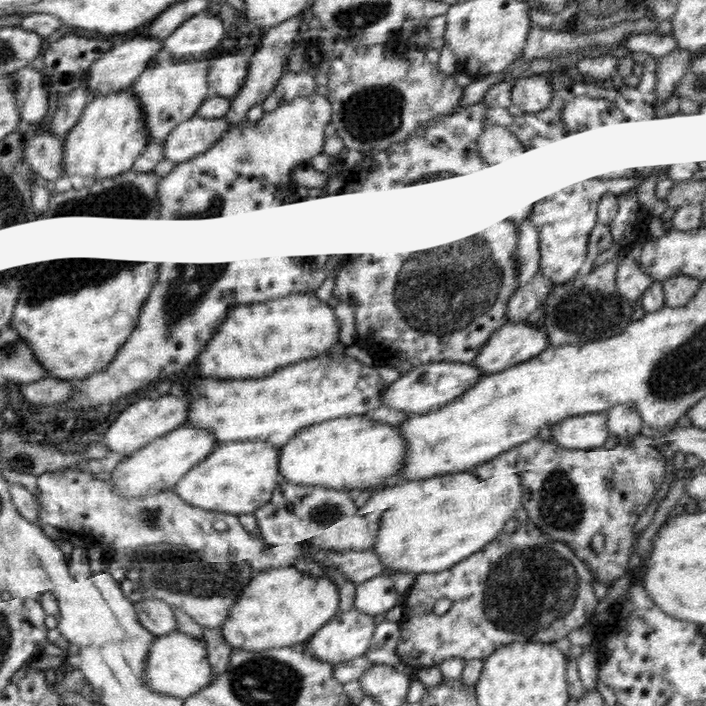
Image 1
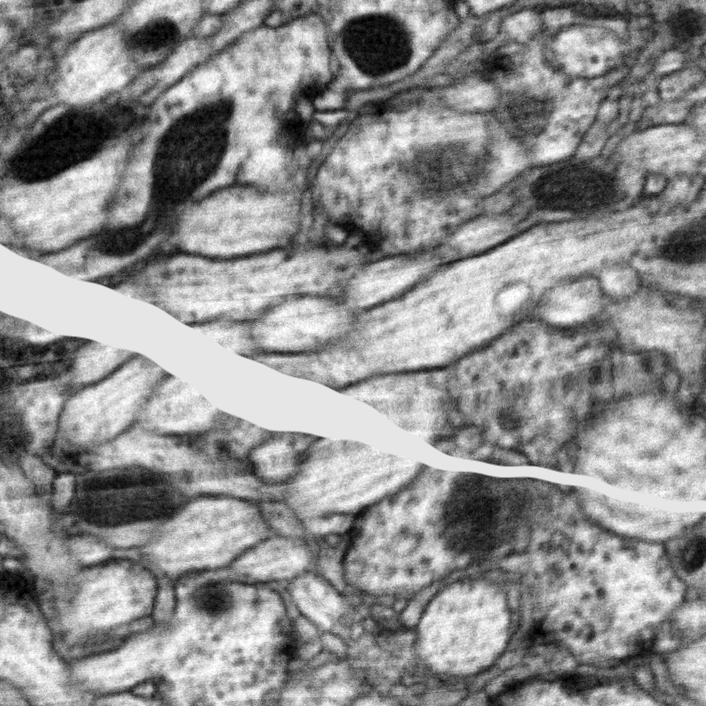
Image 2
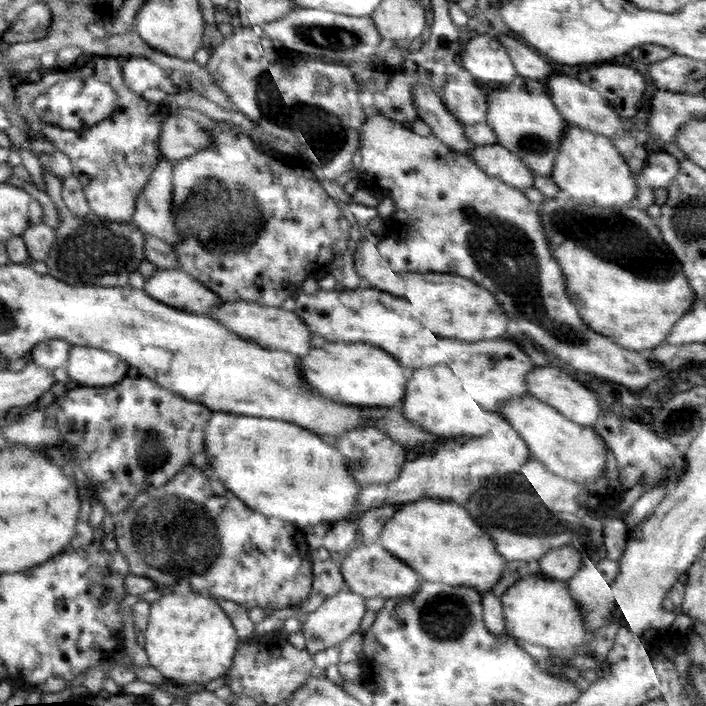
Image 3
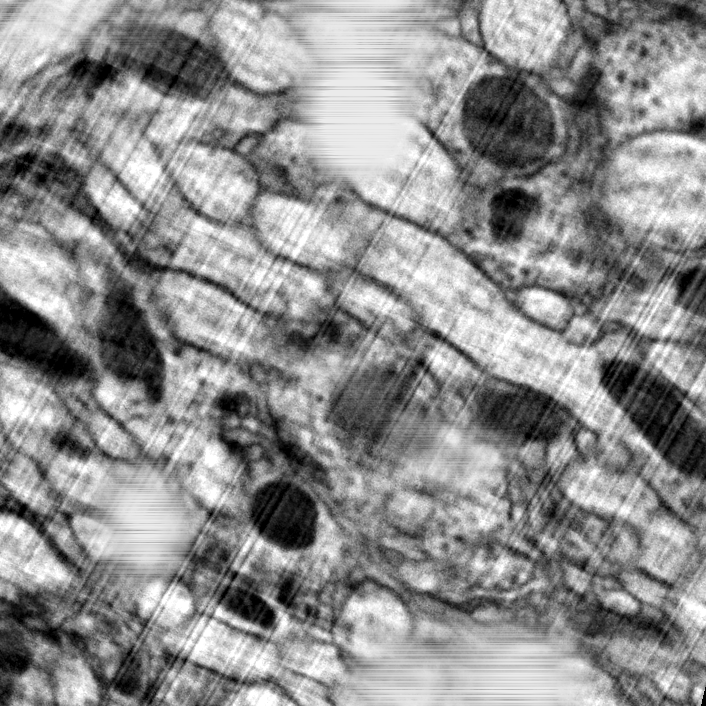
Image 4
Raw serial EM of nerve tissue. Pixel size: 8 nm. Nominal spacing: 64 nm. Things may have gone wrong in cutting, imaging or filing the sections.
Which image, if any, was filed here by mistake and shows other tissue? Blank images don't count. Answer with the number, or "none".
none

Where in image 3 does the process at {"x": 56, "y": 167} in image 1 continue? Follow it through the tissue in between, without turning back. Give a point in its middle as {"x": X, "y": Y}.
{"x": 661, "y": 168}

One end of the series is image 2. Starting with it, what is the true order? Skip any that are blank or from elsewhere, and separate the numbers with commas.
2, 3, 4, 1

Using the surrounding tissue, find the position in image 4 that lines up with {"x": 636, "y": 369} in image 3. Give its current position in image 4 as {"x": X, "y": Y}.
{"x": 30, "y": 200}

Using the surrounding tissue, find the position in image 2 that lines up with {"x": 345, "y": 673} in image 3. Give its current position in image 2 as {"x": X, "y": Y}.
{"x": 313, "y": 655}

